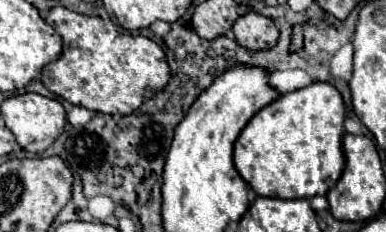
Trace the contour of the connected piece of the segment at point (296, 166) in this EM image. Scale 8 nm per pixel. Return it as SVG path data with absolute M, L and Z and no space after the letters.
M311 83L263 107L235 141L233 163L259 197L311 199L325 195L339 179L345 159L341 149L345 107L331 83Z

